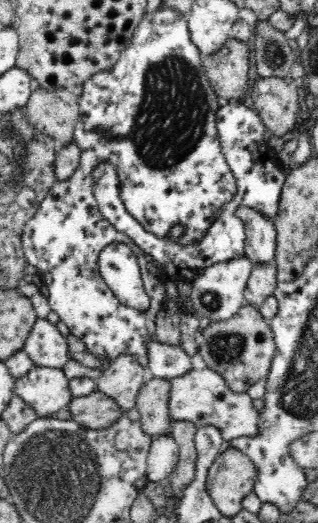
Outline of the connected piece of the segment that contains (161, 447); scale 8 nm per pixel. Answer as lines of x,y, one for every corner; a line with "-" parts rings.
170,432
152,437
146,469
148,481
159,482
169,477
178,463
179,447

